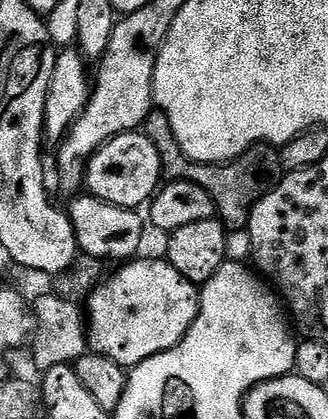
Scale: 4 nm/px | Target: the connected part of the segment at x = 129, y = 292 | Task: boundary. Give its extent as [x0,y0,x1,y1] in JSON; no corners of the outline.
[86,259,201,367]

